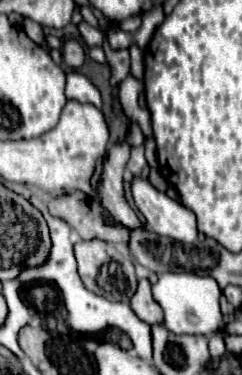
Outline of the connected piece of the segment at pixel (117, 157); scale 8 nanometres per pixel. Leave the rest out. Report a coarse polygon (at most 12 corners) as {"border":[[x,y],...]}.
{"border":[[128,143],[108,149],[98,199],[128,227],[140,227],[124,201]]}

